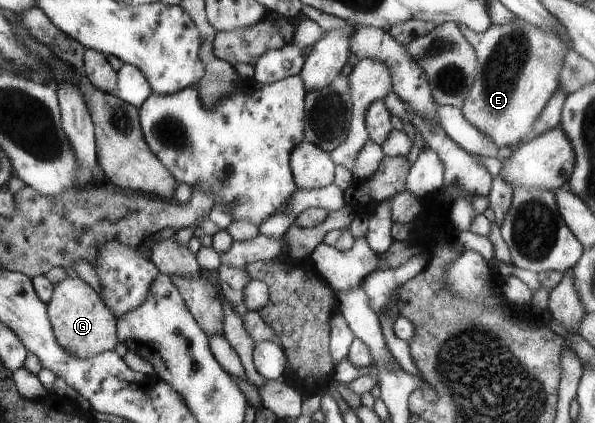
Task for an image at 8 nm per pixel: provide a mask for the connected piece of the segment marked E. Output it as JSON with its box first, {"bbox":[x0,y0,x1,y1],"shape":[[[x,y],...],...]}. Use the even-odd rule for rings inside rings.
{"bbox":[458,16,570,148],"shape":[[[516,16],[505,25],[491,26],[483,33],[471,31],[462,23],[458,23],[458,28],[475,48],[479,60],[478,76],[462,105],[462,114],[470,124],[486,133],[498,148],[516,148],[556,94],[565,52],[570,50],[570,45],[557,33],[546,33]]]}

